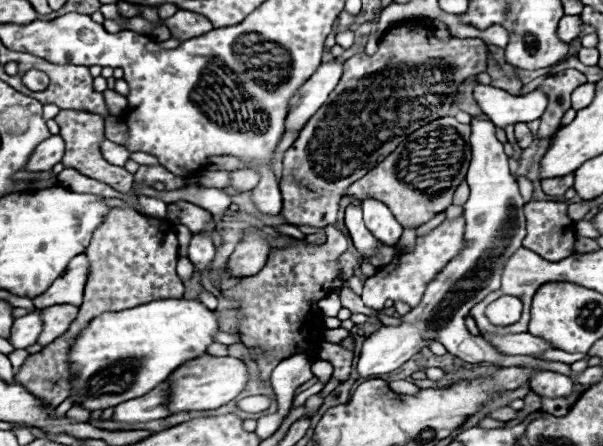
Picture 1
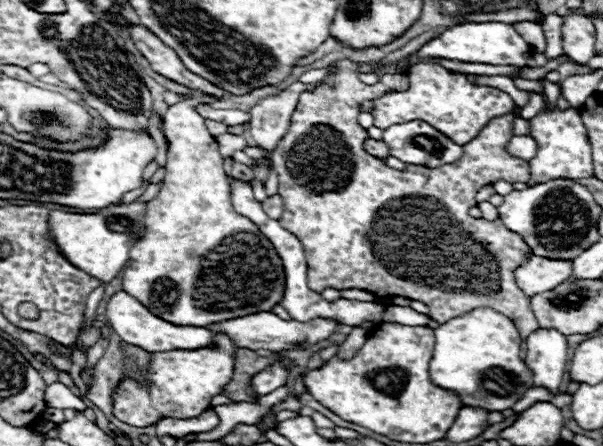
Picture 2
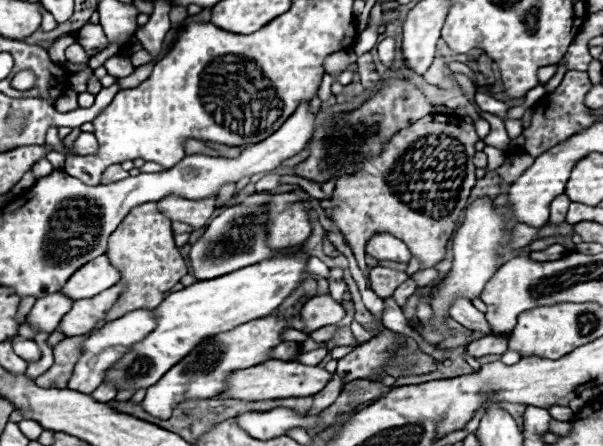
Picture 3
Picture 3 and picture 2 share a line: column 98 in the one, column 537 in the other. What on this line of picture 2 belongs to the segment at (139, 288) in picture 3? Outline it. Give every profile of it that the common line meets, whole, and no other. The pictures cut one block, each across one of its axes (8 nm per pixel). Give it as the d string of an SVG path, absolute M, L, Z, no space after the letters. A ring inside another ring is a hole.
M342 60L336 66L338 74L326 78L326 82L336 84L336 88L324 84L320 90L300 96L290 120L290 128L270 158L280 180L278 194L284 202L284 212L278 222L304 246L308 262L308 286L314 292L322 292L324 288L360 288L376 296L388 296L394 290L394 296L424 302L430 308L432 320L438 324L464 314L466 310L492 308L508 314L508 318L512 318L516 328L522 332L522 340L526 340L526 336L538 328L538 322L532 314L530 298L516 284L514 270L532 256L530 246L520 234L508 230L500 218L490 222L476 220L468 214L468 210L476 206L474 198L478 172L530 172L530 164L526 160L512 158L506 152L508 138L512 138L512 120L516 116L508 114L488 122L488 126L484 126L484 130L464 146L460 160L448 166L408 166L400 172L384 166L376 156L364 150L362 144L368 132L358 124L358 104L380 98L390 90L408 90L408 76L382 76L378 84L368 86L358 80L354 62Z

